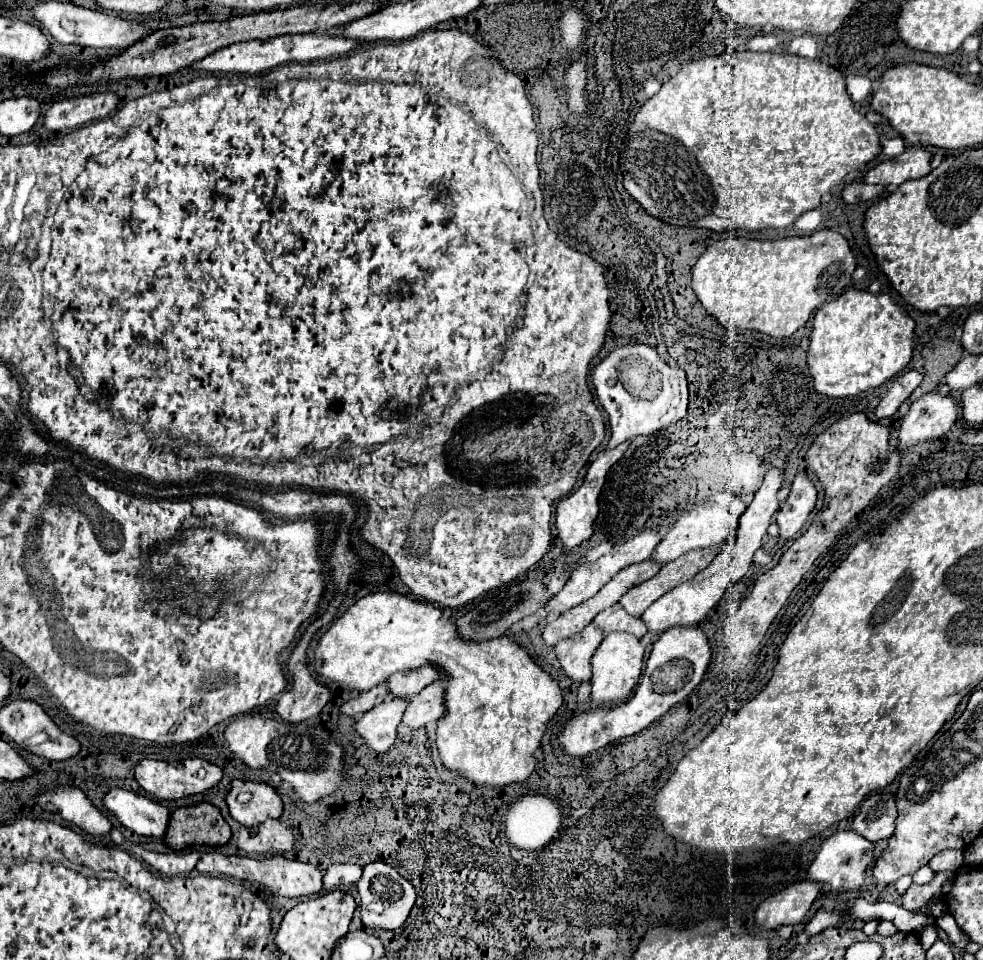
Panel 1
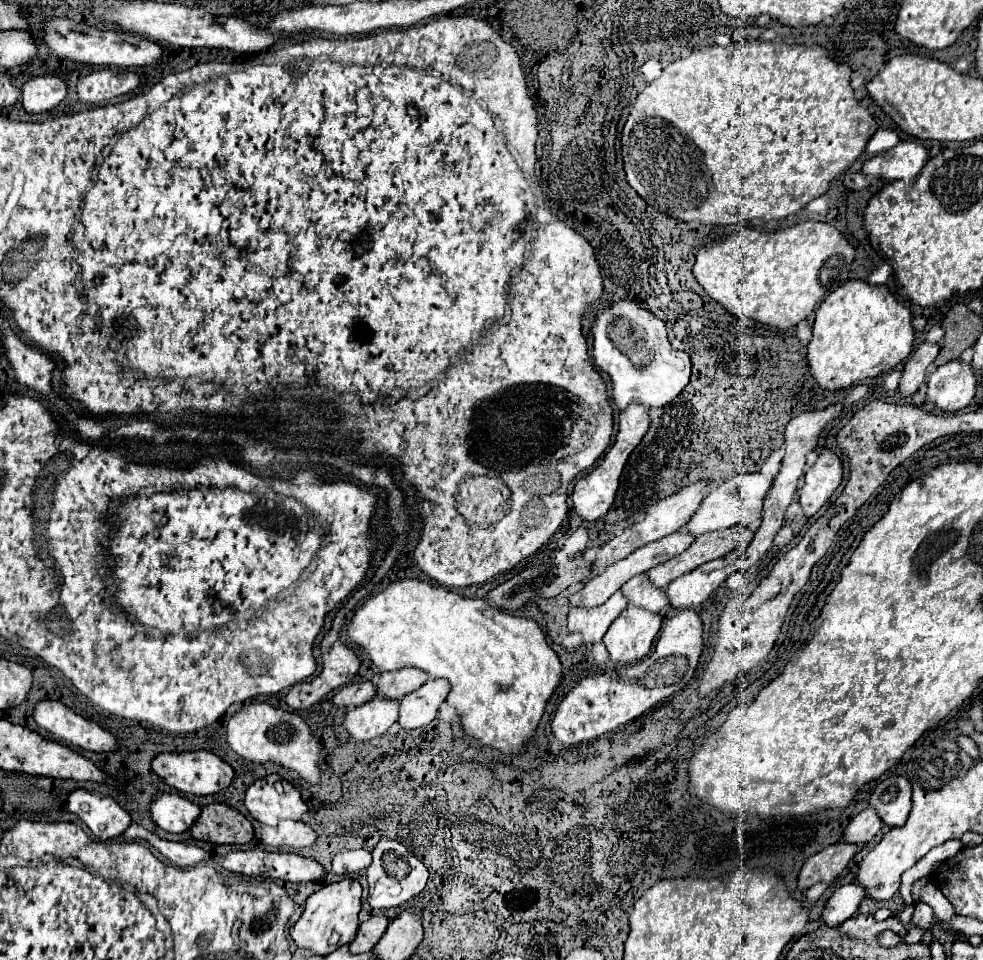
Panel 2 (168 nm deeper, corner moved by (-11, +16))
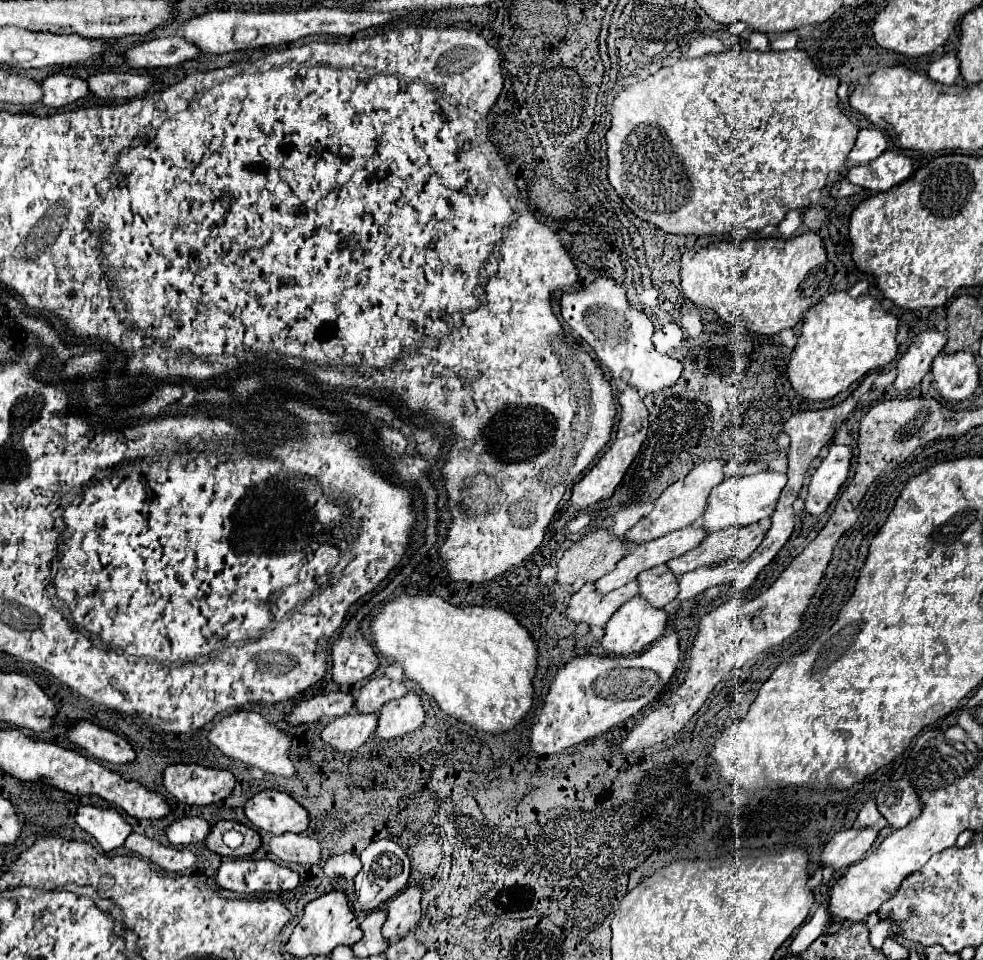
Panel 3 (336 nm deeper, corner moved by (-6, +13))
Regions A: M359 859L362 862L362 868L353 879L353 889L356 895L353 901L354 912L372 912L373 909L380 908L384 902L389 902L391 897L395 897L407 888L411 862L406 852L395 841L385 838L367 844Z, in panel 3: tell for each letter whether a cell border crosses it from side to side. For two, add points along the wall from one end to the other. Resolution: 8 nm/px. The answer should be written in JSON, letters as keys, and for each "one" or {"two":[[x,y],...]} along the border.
{"A":"one"}

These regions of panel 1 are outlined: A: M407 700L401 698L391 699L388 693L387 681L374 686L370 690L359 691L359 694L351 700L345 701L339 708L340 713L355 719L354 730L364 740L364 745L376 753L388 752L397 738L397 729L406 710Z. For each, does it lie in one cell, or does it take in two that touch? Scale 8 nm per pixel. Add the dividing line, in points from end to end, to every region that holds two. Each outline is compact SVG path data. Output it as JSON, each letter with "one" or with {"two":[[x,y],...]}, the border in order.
{"A":{"two":[[388,697],[371,708],[354,718]]}}

